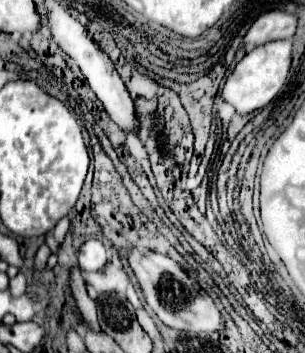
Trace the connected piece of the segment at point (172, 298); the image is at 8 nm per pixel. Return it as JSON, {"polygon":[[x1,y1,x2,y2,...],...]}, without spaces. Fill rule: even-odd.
{"polygon":[[134,248,128,254,128,264,140,282,146,304,156,312,156,316,166,326,184,330,188,334,202,334,202,332,210,334,210,332,224,330,222,314,214,306,212,298,204,290,198,290,196,282,172,258,152,252,152,250,146,250,146,248,144,250],[166,278,168,278,168,284,166,284]]}

